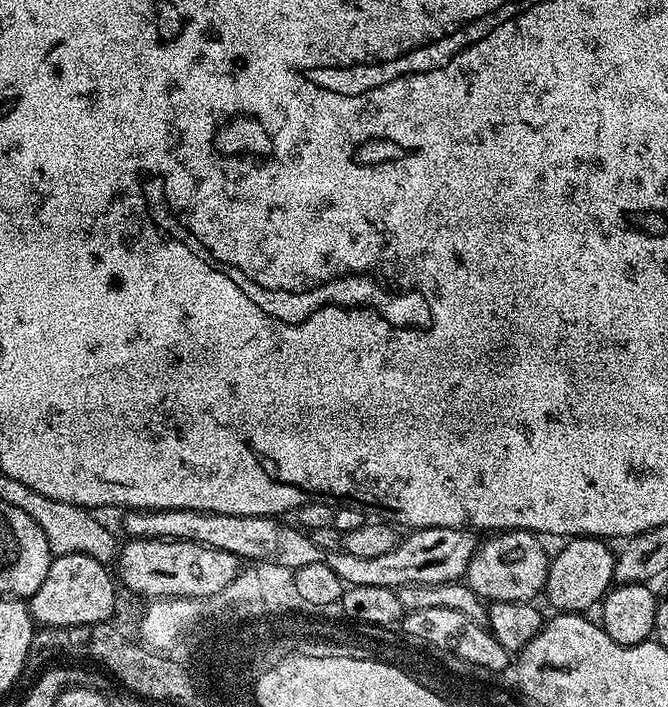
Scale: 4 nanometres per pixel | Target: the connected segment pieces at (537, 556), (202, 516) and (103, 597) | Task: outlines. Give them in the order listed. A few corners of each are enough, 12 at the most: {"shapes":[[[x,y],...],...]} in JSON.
{"shapes":[[[500,530],[477,547],[466,582],[485,602],[532,602],[550,552]],[[128,510],[125,537],[181,540],[244,562],[321,563],[309,533],[274,516]],[[65,552],[27,601],[46,628],[111,621],[117,581]]]}

